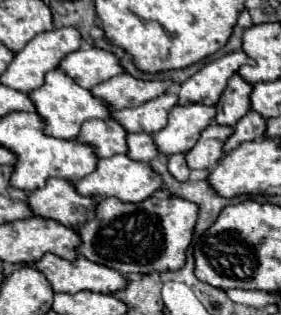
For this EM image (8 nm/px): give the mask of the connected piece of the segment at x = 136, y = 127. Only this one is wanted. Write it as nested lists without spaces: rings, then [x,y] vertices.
[[[166,92],[150,102],[144,102],[134,108],[122,108],[114,114],[114,118],[128,132],[160,132],[166,122],[170,110],[178,104],[178,96],[174,92]]]

